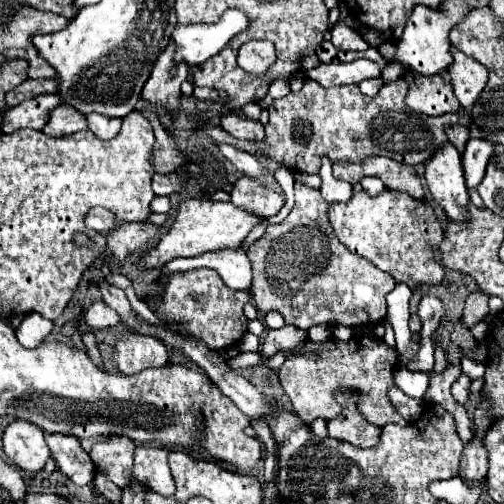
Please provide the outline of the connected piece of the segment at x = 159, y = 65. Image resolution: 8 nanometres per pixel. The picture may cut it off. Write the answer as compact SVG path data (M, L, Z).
M174 43L166 47L166 51L154 63L150 79L142 89L142 97L156 103L166 103L170 109L178 107L180 99L180 83L188 77L188 65L174 61Z

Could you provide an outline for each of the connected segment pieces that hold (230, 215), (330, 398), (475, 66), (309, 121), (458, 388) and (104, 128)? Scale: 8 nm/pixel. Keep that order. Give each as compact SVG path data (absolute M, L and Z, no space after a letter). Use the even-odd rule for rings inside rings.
M188 199L180 203L172 229L162 237L162 241L150 253L146 253L144 265L156 267L156 265L168 263L174 257L198 257L206 251L238 249L240 243L246 239L246 235L262 223L266 223L264 217L258 217L246 209L240 209L232 201L216 203L210 199Z
M358 337L350 341L338 341L338 339L328 339L326 343L306 343L306 353L288 357L284 365L280 367L280 385L284 393L290 397L296 415L310 425L316 419L332 421L338 415L342 415L342 405L334 399L334 393L340 387L348 387L356 393L360 393L360 405L358 413L372 425L384 427L388 423L396 425L408 425L398 411L390 405L386 397L386 389L394 385L392 371L394 365L398 363L396 351L390 349L384 341L378 337Z
M452 47L454 63L446 69L452 89L464 109L472 109L478 95L484 91L488 83L488 71L476 59L464 55L460 49Z
M304 79L298 93L274 101L274 111L269 111L266 137L262 143L238 141L220 125L204 121L198 121L198 129L212 141L230 143L232 147L254 155L264 153L266 159L274 159L280 167L304 173L318 173L320 151L332 161L362 161L368 155L384 155L406 165L418 165L426 163L434 151L448 141L444 127L452 125L452 113L440 117L418 115L406 107L406 93L408 83L404 79L382 85L374 97L360 93L358 85L336 85L326 89L314 79Z
M460 375L460 379L452 385L452 395L460 405L468 401L468 385L470 385L470 379L466 375Z
M90 113L86 119L88 119L88 129L98 139L104 139L104 141L116 137L120 131L120 123L122 123L122 119L112 119L112 117L98 115L98 113Z

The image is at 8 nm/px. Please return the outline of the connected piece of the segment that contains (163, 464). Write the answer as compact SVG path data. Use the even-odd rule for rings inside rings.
M138 447L134 451L132 477L164 497L174 495L174 479L168 469L168 451L166 449Z

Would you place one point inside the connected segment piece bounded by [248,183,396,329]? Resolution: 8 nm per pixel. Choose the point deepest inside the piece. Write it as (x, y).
(332, 286)

